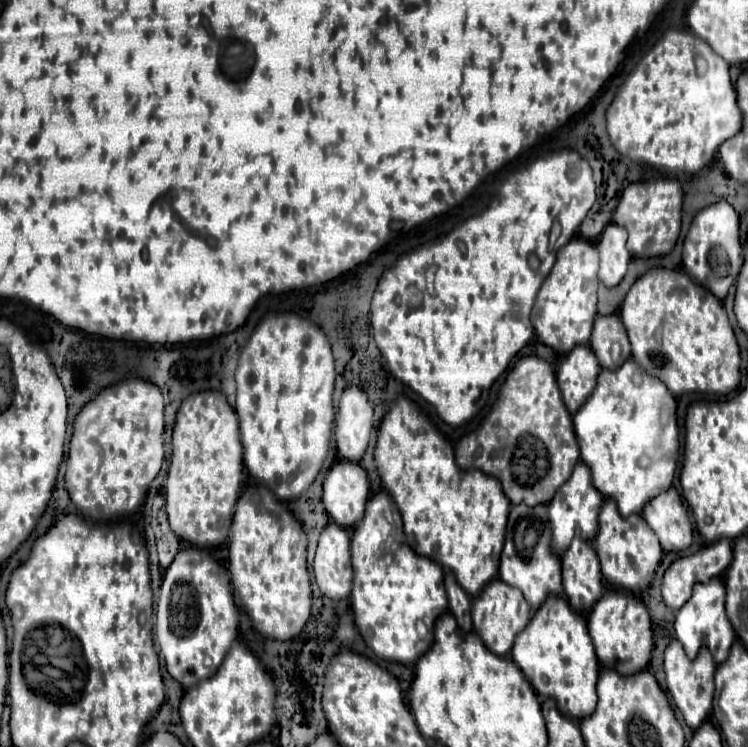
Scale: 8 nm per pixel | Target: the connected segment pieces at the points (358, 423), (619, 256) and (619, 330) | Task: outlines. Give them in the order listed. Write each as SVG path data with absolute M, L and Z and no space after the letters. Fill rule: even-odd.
M346 387L340 395L336 413L338 455L348 461L360 461L372 431L372 403L358 387Z
M610 221L598 239L600 253L600 281L606 287L614 287L622 281L626 265L632 259L626 249L626 229Z
M616 313L598 315L594 321L590 347L596 353L602 367L616 367L612 353L610 353L612 343L620 343L622 359L630 357L630 343L628 343L628 335L626 335L626 329L622 325L622 319Z

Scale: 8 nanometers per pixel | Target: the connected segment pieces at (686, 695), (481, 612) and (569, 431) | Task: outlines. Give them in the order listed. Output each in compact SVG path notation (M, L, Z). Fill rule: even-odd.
M672 639L668 643L668 647L664 651L666 687L668 687L668 691L670 691L676 707L684 715L684 721L692 729L700 727L700 723L706 721L708 715L710 715L710 711L712 711L712 701L714 701L714 671L716 671L716 663L714 663L710 651L706 649L706 645L700 649L700 653L696 655L696 659L690 659L686 655L682 643L678 643L678 639Z
M498 577L492 579L480 591L480 595L476 595L474 601L472 601L474 631L478 631L478 635L486 643L486 647L490 651L494 651L496 655L508 655L510 653L516 633L522 631L522 627L526 627L530 617L532 617L532 609L526 603L526 599L522 599L522 593L516 587L502 583L502 579L498 579Z
M538 355L516 361L488 415L456 443L456 463L500 479L512 503L548 503L572 475L578 459L572 415L562 399L552 365Z

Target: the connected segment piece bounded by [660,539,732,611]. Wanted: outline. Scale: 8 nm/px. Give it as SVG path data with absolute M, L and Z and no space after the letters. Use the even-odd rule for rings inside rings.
M718 539L716 543L710 543L692 555L678 557L676 561L672 561L672 565L662 575L660 587L662 587L664 603L674 611L680 609L690 599L694 583L708 583L712 577L722 577L726 567L730 565L730 561L732 561L732 541L728 541L728 539Z

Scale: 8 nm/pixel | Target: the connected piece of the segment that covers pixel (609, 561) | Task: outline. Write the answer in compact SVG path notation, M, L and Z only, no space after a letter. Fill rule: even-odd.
M606 499L600 509L600 525L598 525L598 535L594 539L594 549L600 559L604 577L612 585L628 589L636 595L640 595L648 587L652 573L662 559L660 541L654 535L652 527L644 521L644 517L640 513L634 513L628 517L620 515L612 499Z

